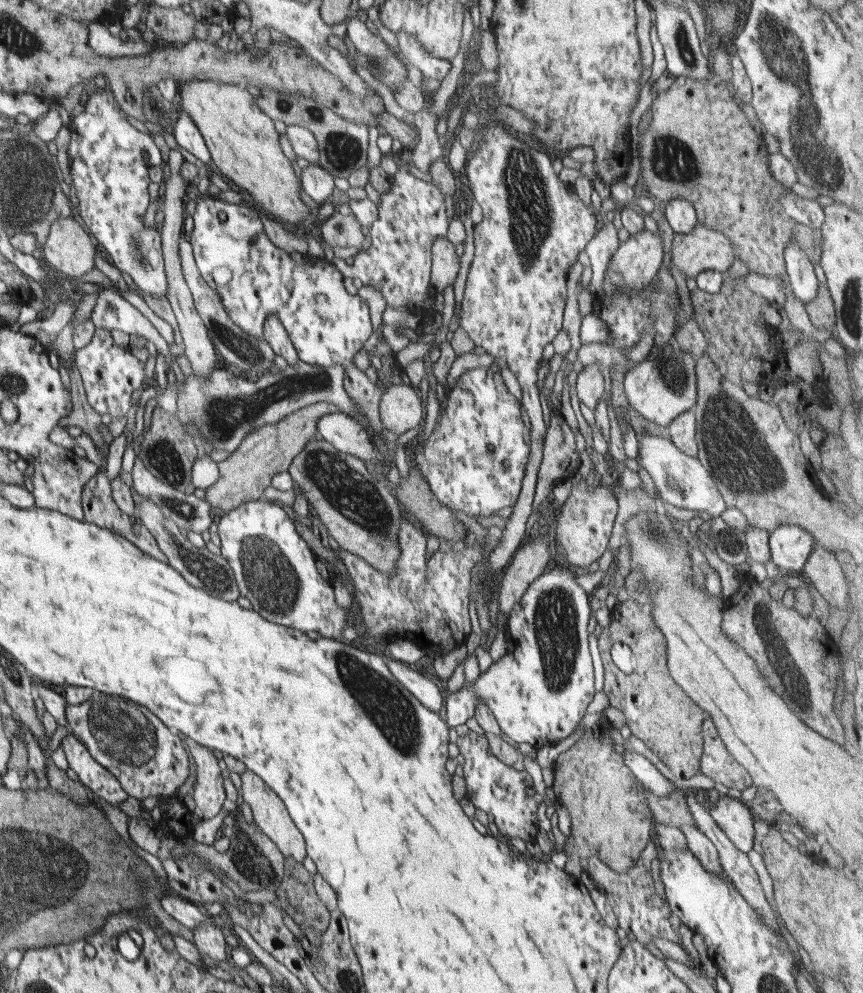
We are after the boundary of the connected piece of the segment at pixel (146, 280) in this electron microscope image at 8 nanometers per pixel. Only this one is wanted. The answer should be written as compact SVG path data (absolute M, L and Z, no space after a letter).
M107 88L99 89L90 97L84 97L82 103L86 107L84 111L68 124L70 134L67 149L69 169L78 197L77 210L80 210L82 222L100 250L105 250L108 254L113 266L126 273L137 288L141 288L148 296L165 296L167 278L159 227L144 225L144 214L152 200L148 193L148 168L163 163L160 150L152 136L138 131L128 122L127 114L120 109L118 102L114 100L114 94Z

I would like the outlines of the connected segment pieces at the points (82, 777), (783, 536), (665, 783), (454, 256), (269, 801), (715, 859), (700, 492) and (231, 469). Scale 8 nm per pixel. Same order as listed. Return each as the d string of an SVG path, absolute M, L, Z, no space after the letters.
M72 734L61 740L69 767L79 776L78 784L88 787L97 800L118 806L129 794L121 787L120 781L89 753L87 746Z
M779 526L769 533L772 562L780 570L798 574L813 552L816 539L801 526Z
M627 750L623 757L638 781L656 796L670 796L675 790L670 780L664 777L658 768L642 754L634 750Z
M438 237L432 245L431 286L436 291L453 286L460 272L460 256L447 238Z
M250 770L242 773L242 796L244 802L250 805L253 820L258 828L273 840L285 857L292 857L302 863L307 856L306 843L303 834L295 826L282 799L255 773Z
M681 826L680 830L685 834L689 850L708 872L723 872L715 844L698 827Z
M644 431L640 437L636 435L636 439L639 450L635 460L642 469L650 474L656 486L656 490L660 492L660 496L662 496L668 505L671 504L680 509L699 511L704 517L707 516L708 518L720 517L722 515L722 512L727 508L727 504L723 500L723 496L714 480L709 476L709 471L702 466L697 457L690 457L682 453L671 441L668 441L668 439L658 437L658 435L650 435L650 432Z
M315 402L296 412L290 413L286 420L286 430L278 426L266 425L264 428L252 431L244 438L240 447L223 462L216 463L220 477L216 484L206 489L206 502L214 510L222 510L226 514L238 506L254 500L262 500L263 493L271 485L272 478L278 473L289 471L292 460L304 450L309 439L314 439L317 420L325 414L339 412L339 406L331 402Z

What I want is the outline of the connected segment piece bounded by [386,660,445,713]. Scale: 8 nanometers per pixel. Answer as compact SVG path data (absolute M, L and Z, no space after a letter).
M387 660L390 672L423 704L428 710L438 713L444 702L444 695L432 678L410 669L402 661Z

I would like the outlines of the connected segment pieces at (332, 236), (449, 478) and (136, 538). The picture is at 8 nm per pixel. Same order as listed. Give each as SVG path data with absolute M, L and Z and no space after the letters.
M336 210L319 225L319 234L332 248L335 246L360 248L365 240L360 226L354 215L341 214Z
M478 367L461 374L458 378L451 382L450 393L447 394L447 404L442 414L438 413L436 422L434 422L434 431L428 438L428 442L424 446L414 446L414 456L412 461L416 463L416 467L420 469L424 481L430 487L430 491L434 493L434 497L448 509L460 510L469 517L490 517L494 512L506 508L514 507L518 503L520 497L520 489L522 489L522 481L524 481L524 473L526 473L526 463L530 459L530 427L525 418L523 404L508 391L506 384L500 380L500 376L495 374L491 369L486 367Z
M106 474L94 475L82 488L82 506L84 513L84 520L90 524L98 525L100 528L111 530L129 540L137 546L141 551L152 556L159 562L167 563L166 555L160 550L156 539L152 533L143 525L143 522L135 515L124 514L115 504L111 494L111 482L106 477Z

